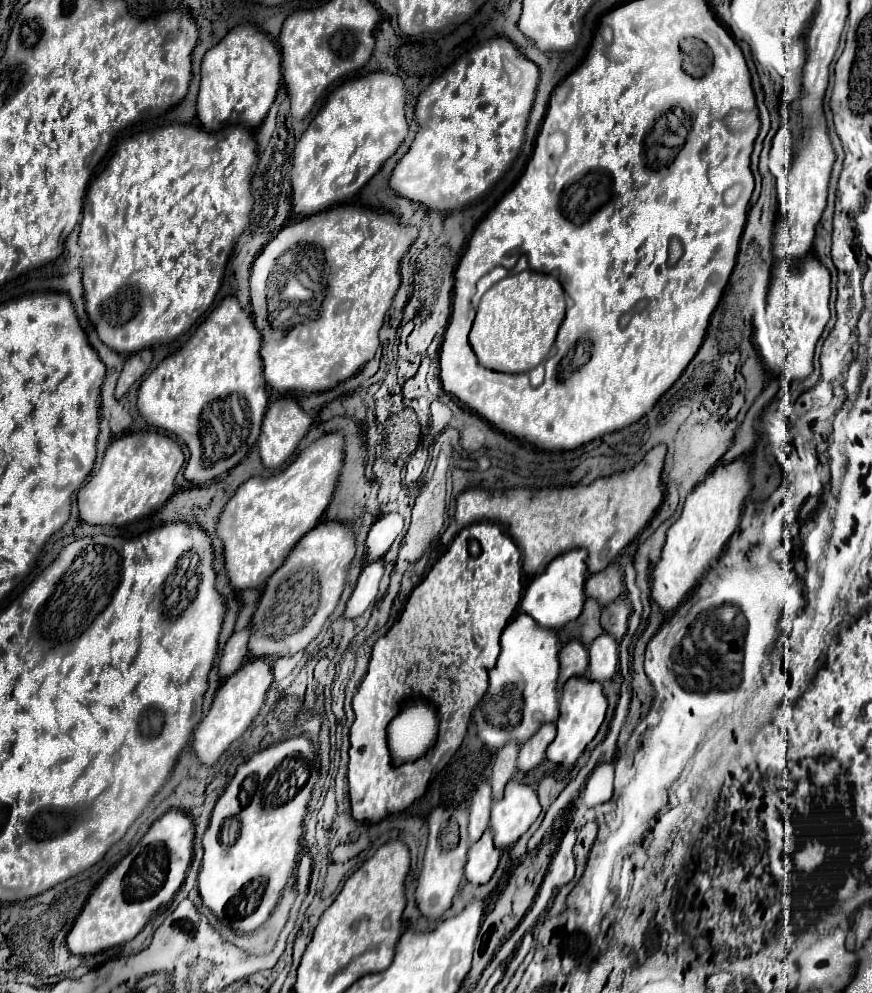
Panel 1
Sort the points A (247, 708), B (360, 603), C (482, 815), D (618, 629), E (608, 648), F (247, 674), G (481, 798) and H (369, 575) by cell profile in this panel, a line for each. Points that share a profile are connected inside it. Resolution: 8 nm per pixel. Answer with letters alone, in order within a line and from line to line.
A F
B H
C G
D
E

